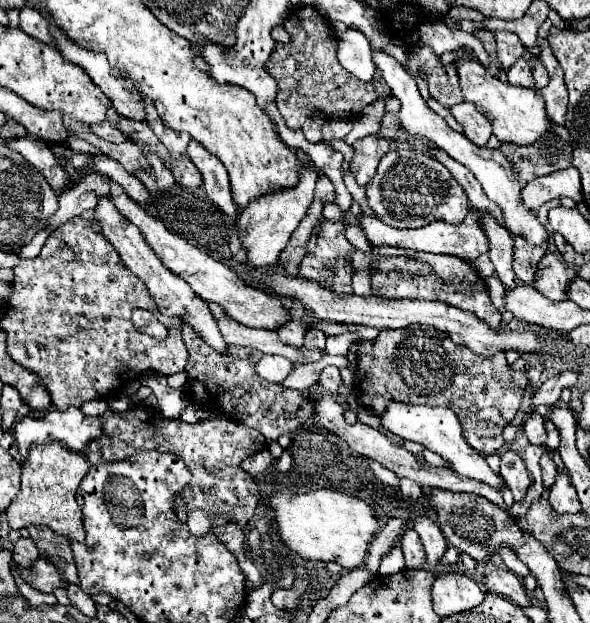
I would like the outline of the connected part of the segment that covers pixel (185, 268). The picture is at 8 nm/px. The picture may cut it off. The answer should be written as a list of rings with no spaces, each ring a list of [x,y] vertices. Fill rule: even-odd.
[[[110,182],[110,188],[112,188],[110,190],[110,198],[116,202],[116,208],[120,210],[120,214],[126,216],[132,224],[136,224],[140,228],[140,232],[144,234],[146,242],[156,252],[156,256],[162,260],[162,264],[168,270],[172,270],[176,276],[184,278],[200,298],[220,304],[234,320],[238,320],[244,326],[252,326],[252,328],[276,330],[276,328],[284,326],[290,320],[290,314],[288,314],[288,310],[284,308],[284,304],[280,302],[278,296],[272,296],[272,294],[262,292],[260,288],[248,286],[228,266],[224,266],[222,262],[214,260],[204,250],[188,244],[184,238],[178,238],[176,234],[168,232],[166,226],[160,220],[148,216],[136,202],[132,202],[116,182]]]

